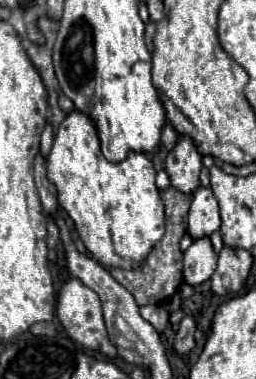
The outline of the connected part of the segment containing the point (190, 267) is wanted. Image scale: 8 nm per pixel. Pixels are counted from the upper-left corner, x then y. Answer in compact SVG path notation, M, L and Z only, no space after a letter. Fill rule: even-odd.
M203 236L201 240L193 240L193 244L185 250L185 258L183 258L185 282L191 286L203 284L213 276L215 268L217 268L217 254L211 246L209 236Z

